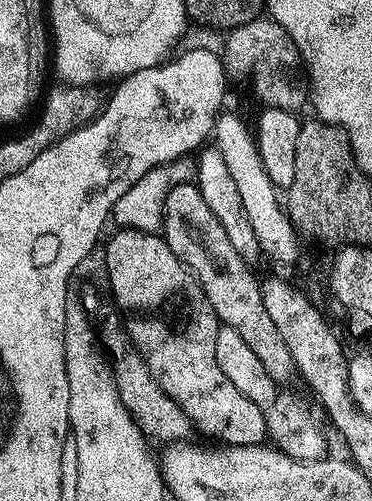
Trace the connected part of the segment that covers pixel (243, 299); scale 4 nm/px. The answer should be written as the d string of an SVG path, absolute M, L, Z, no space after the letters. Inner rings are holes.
M176 181L163 205L162 233L169 248L199 281L220 323L237 328L245 344L249 344L249 348L253 348L253 353L261 359L265 372L269 372L277 384L284 384L291 377L294 379L297 371L293 356L289 356L289 347L285 340L281 340L281 332L277 332L277 324L273 324L273 316L269 316L265 308L260 279L255 279L251 271L254 269L239 255L237 248L229 244L229 236L225 236L221 220L217 220L209 204L205 204L205 196L201 196L198 185L194 181L183 181Z

